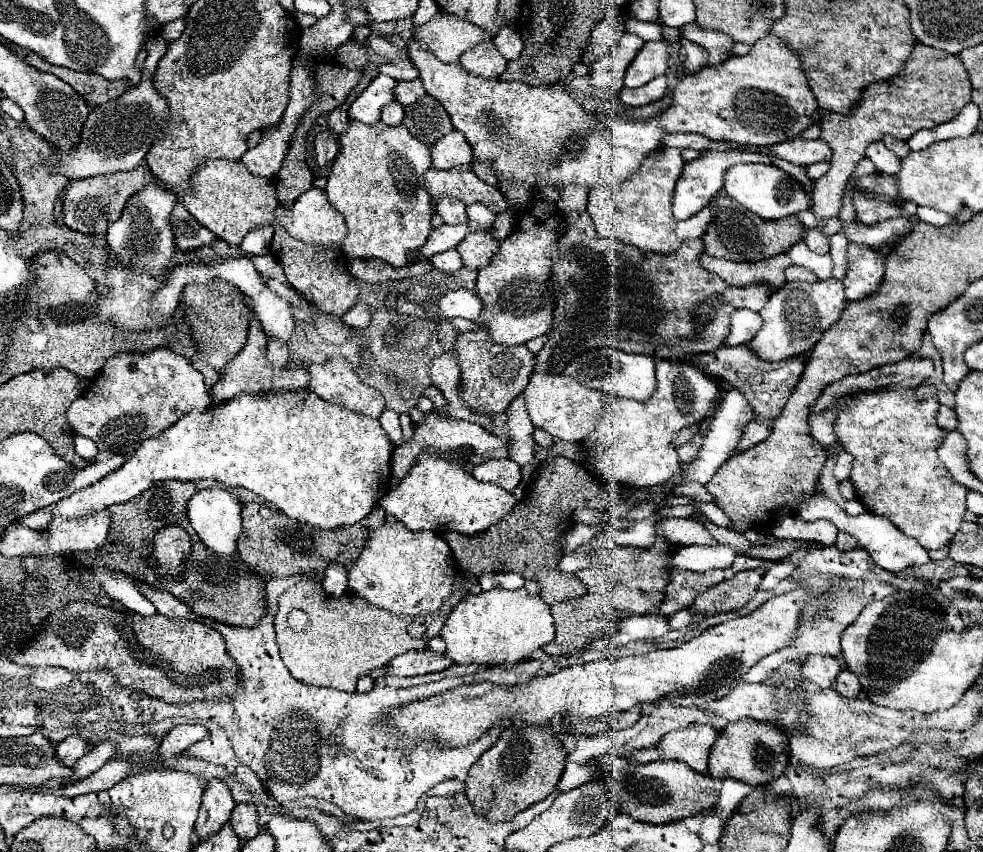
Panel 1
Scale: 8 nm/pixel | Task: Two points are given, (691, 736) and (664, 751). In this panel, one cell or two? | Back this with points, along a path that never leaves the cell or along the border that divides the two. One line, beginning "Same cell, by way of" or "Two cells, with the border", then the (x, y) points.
Same cell, by way of (678, 744)

